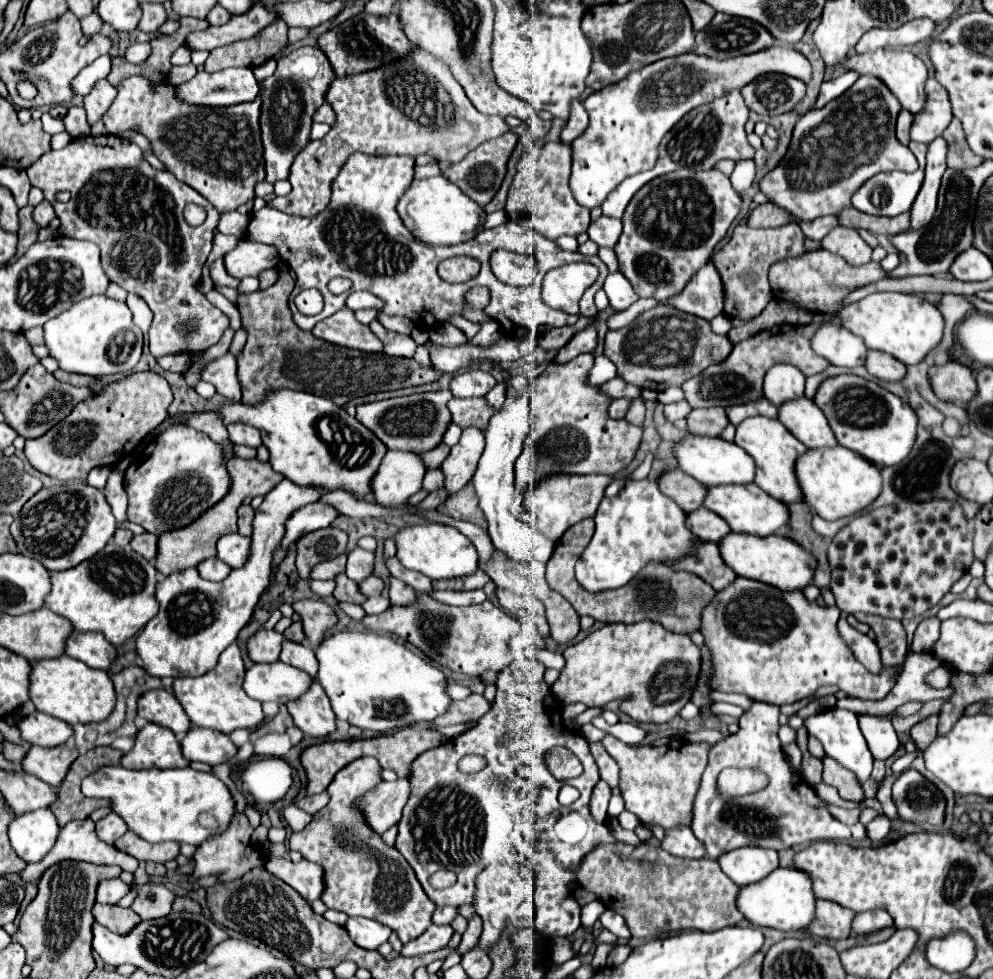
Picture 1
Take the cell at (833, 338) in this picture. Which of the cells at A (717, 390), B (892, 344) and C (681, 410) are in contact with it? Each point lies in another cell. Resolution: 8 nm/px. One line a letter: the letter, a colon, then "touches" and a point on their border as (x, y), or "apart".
A: touches (814, 349)
B: touches (857, 336)
C: apart

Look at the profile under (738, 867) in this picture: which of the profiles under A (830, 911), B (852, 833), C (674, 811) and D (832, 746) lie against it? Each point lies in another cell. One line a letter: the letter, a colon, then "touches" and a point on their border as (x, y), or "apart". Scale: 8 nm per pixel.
A: apart
B: touches (748, 846)
C: apart
D: apart

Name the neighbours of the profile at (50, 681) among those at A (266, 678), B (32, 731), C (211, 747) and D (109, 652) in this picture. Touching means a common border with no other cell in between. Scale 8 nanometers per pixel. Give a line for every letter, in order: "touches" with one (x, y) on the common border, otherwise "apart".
A: apart
B: touches (54, 717)
C: apart
D: touches (86, 663)

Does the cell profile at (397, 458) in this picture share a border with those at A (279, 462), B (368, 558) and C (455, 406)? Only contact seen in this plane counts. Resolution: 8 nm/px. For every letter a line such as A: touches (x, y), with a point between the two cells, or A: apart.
A: touches (376, 472)
B: apart
C: apart

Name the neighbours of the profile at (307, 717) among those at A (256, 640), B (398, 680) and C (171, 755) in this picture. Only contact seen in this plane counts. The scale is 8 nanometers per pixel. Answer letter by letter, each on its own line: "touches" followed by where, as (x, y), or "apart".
A: apart
B: touches (327, 697)
C: apart

